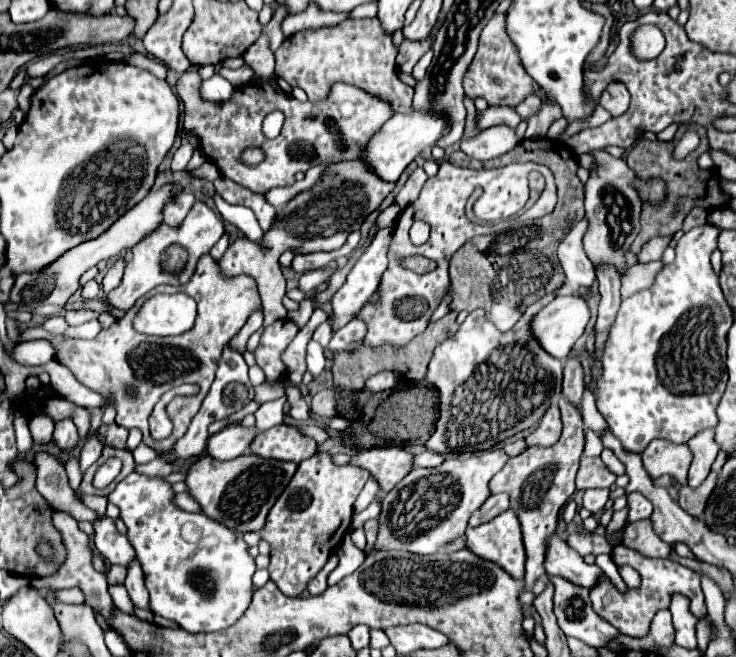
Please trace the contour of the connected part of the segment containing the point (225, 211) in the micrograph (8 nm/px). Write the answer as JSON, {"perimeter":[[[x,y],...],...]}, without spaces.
{"perimeter":[[[215,195],[215,207],[221,213],[223,221],[235,225],[239,231],[245,233],[245,237],[249,237],[251,241],[259,241],[263,237],[263,229],[259,227],[255,213],[249,207],[241,207],[241,205],[231,205],[227,201],[223,201],[219,195]]]}

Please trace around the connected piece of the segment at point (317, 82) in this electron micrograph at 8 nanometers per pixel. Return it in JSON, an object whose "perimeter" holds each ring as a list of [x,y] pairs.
{"perimeter":[[[345,19],[337,27],[325,27],[325,29],[305,30],[296,34],[296,38],[288,38],[288,42],[283,42],[275,55],[275,74],[282,78],[289,85],[301,87],[309,99],[321,99],[329,93],[331,85],[337,81],[357,85],[365,91],[371,91],[373,95],[385,97],[393,103],[397,113],[407,113],[413,105],[413,87],[405,85],[397,77],[395,69],[395,57],[397,57],[397,47],[393,45],[393,37],[379,27],[379,19]]]}

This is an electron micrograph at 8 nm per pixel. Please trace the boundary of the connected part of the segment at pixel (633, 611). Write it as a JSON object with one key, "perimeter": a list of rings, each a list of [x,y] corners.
{"perimeter":[[[619,543],[613,551],[611,551],[611,559],[615,561],[615,565],[633,565],[639,575],[641,575],[641,587],[639,589],[629,589],[625,595],[621,595],[615,585],[605,577],[601,579],[593,589],[591,589],[591,601],[593,601],[593,611],[603,617],[605,621],[609,621],[619,633],[625,633],[629,637],[643,637],[649,631],[649,623],[653,619],[653,615],[663,609],[669,607],[671,601],[671,593],[683,593],[691,599],[691,611],[695,613],[695,617],[703,617],[707,613],[705,609],[705,601],[703,601],[703,591],[699,587],[699,573],[691,571],[679,563],[673,563],[669,559],[649,559],[639,555],[637,551],[625,547],[623,543]]]}

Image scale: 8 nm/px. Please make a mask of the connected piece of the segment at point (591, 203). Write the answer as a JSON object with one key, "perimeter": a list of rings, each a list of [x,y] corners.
{"perimeter":[[[603,149],[591,151],[595,161],[599,163],[597,171],[591,171],[589,181],[585,183],[585,217],[589,219],[589,231],[585,235],[585,251],[595,267],[613,265],[617,275],[623,277],[627,273],[627,251],[633,239],[639,233],[639,217],[641,203],[637,191],[631,187],[635,173],[627,167],[625,159],[611,157]]]}

